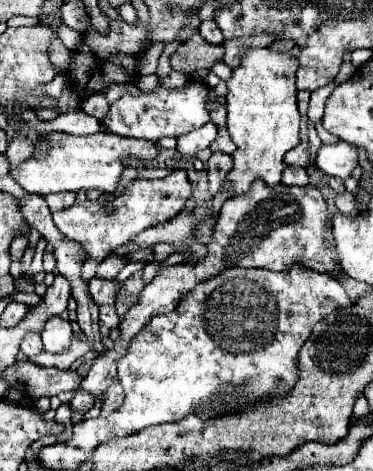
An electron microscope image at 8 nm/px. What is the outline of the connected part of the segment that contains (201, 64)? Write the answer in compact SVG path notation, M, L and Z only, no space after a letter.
M194 32L180 48L170 56L170 66L178 72L190 74L194 70L208 70L216 62L222 62L224 46L206 42L200 32Z

